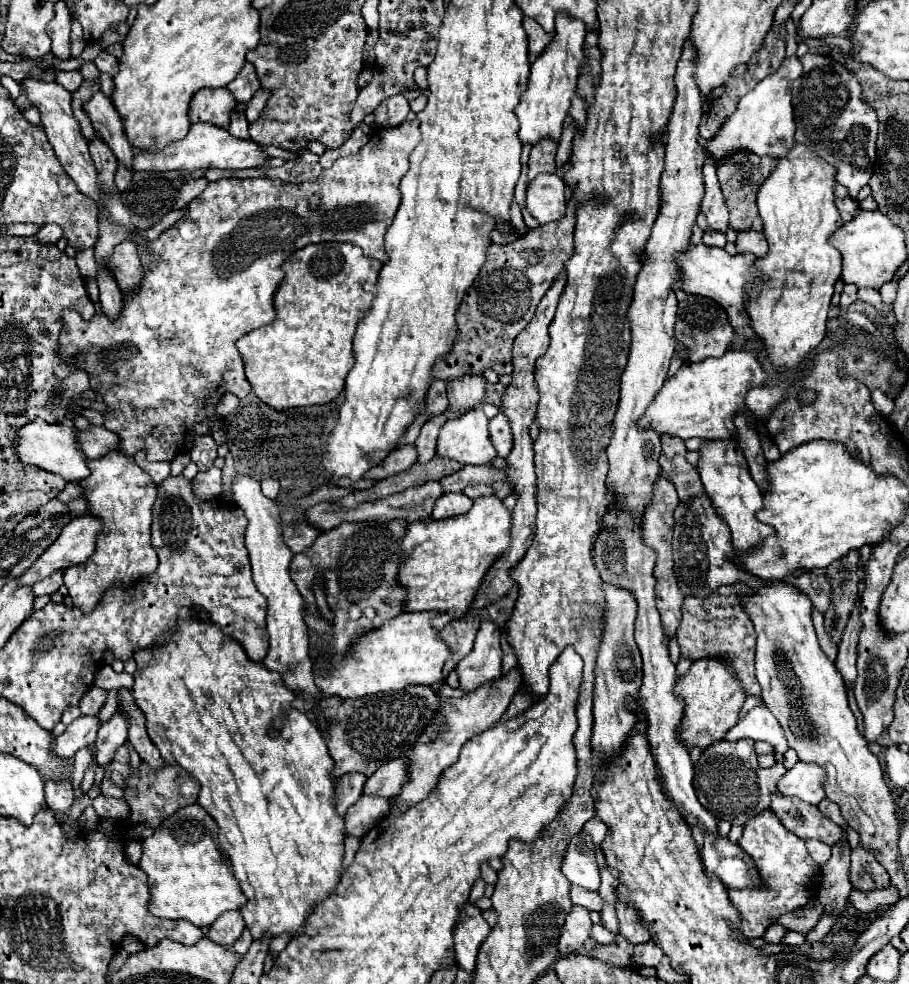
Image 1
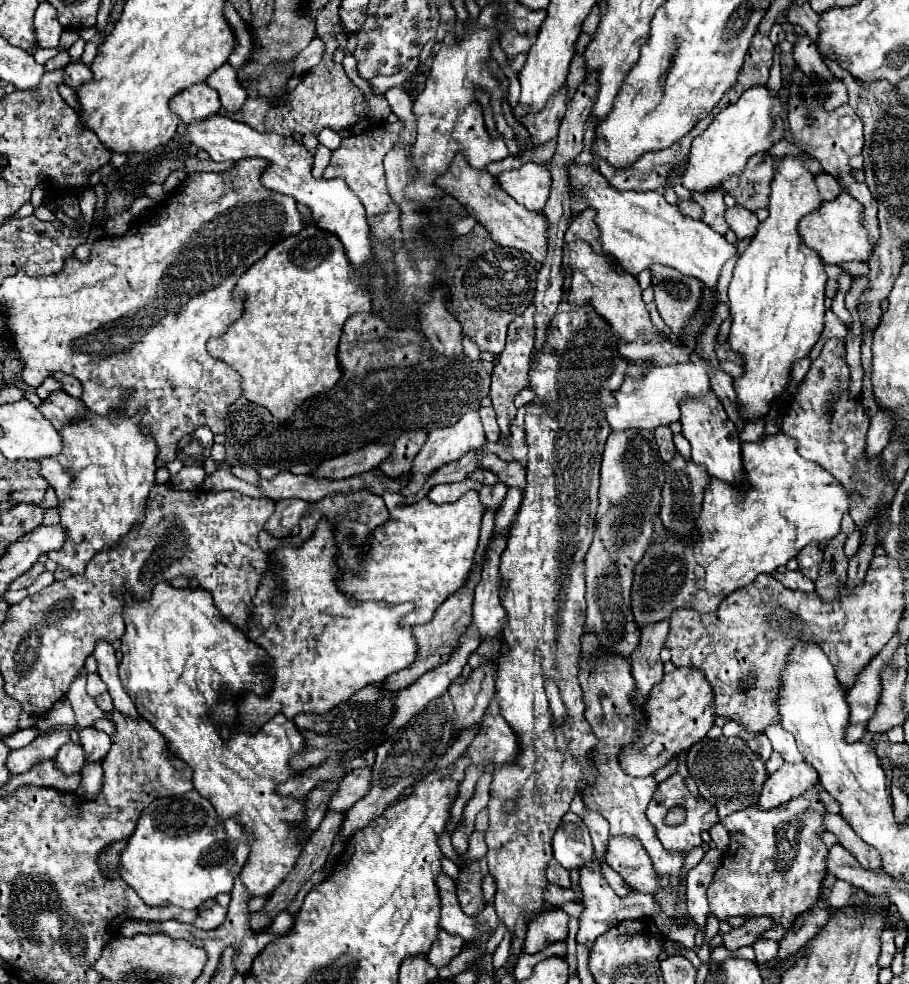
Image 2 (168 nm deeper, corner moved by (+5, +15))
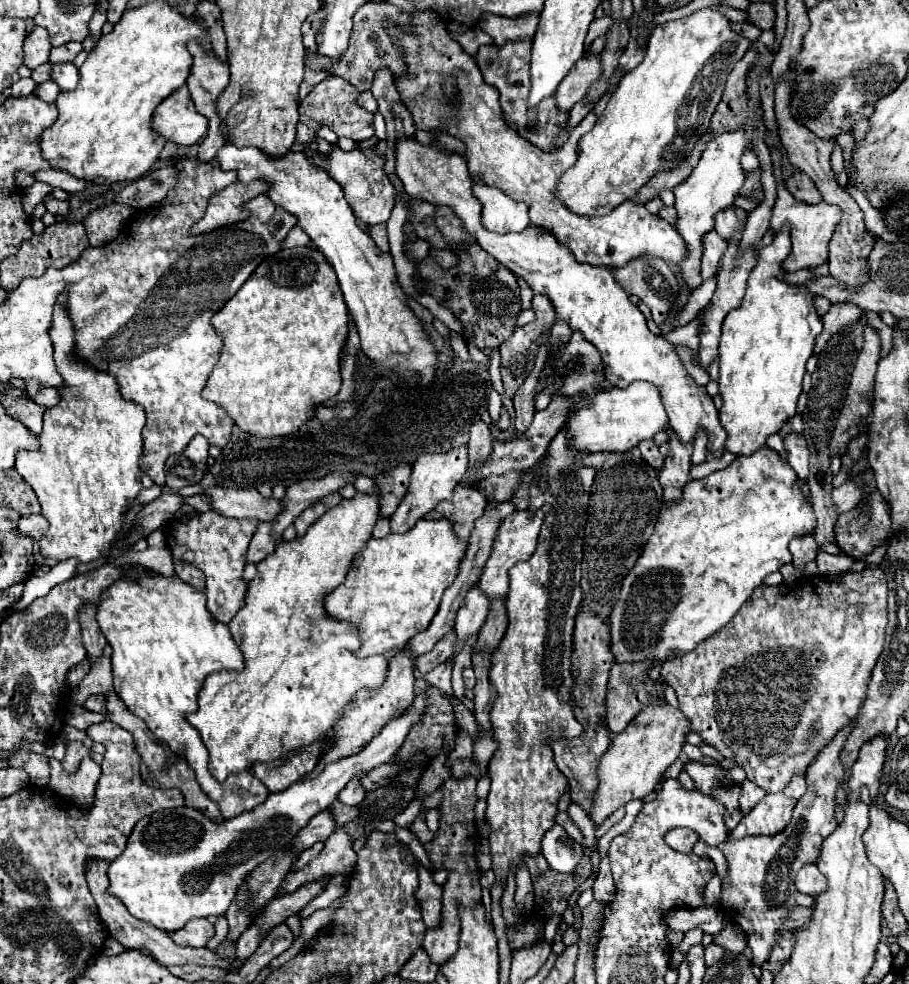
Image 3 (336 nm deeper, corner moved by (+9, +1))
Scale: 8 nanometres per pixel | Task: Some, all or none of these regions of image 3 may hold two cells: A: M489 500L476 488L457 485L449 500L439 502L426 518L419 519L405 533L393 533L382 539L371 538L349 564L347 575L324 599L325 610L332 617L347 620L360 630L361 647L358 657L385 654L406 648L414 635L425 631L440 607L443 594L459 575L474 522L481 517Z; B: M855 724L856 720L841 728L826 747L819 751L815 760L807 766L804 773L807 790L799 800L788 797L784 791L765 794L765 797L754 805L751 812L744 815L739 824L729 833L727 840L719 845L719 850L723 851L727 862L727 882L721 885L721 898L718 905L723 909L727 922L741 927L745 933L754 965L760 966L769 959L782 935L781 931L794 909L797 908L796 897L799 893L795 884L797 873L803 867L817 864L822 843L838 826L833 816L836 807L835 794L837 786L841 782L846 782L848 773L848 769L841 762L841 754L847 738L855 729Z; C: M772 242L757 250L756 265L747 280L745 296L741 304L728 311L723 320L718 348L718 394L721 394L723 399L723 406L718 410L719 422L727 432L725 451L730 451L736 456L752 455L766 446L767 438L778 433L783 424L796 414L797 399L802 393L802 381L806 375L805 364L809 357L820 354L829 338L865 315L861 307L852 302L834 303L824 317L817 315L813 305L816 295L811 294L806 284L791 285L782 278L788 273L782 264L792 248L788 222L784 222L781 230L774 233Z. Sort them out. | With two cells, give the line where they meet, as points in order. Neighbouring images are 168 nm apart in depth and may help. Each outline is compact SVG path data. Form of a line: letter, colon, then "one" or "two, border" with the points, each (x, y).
A: two, border (426, 519), (437, 519), (445, 515), (452, 520), (453, 530), (467, 542)
B: two, border (798, 800), (791, 811), (788, 823), (775, 834), (750, 834), (740, 838), (728, 835)
C: two, border (822, 318), (822, 329), (816, 336), (813, 347), (814, 353)

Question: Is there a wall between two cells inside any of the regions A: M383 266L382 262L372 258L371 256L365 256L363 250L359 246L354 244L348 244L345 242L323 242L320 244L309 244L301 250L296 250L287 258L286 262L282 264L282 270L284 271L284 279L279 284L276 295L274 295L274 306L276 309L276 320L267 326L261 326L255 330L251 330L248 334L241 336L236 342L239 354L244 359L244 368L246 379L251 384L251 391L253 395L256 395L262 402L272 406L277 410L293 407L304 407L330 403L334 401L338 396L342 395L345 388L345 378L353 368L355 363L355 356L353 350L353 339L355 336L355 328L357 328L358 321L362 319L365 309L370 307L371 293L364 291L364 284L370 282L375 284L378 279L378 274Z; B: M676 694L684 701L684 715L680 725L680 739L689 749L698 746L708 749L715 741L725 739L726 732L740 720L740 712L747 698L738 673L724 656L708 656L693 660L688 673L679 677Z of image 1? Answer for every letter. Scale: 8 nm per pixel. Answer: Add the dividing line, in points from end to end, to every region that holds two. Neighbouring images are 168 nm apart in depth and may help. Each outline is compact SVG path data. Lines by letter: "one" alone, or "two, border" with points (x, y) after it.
A: one
B: one

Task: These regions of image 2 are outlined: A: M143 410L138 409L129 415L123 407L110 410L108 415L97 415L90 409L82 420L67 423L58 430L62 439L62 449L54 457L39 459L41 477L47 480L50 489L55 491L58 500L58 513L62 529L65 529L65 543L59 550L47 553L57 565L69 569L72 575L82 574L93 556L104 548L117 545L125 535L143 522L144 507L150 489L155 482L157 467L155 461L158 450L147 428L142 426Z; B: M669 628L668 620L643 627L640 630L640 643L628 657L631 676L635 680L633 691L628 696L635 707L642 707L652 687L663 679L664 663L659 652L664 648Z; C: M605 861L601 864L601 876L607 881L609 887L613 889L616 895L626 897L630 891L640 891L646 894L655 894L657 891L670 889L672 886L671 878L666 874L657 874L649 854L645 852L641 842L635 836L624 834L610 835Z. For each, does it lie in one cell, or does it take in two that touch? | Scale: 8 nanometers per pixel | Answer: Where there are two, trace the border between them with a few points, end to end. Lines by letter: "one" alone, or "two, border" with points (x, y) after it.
A: one
B: one
C: two, border (604, 862), (622, 878), (623, 882), (631, 890)

